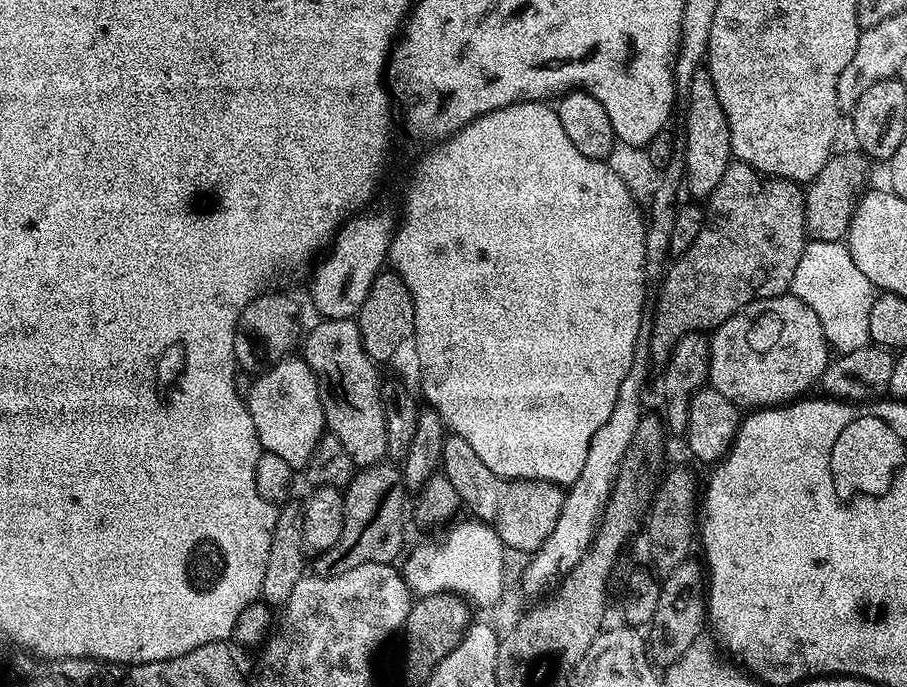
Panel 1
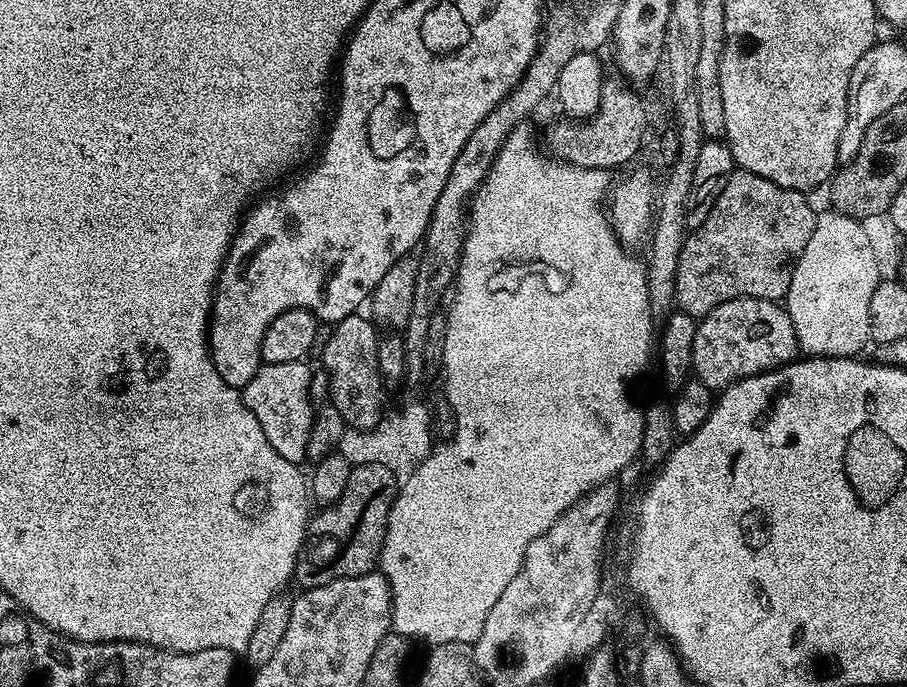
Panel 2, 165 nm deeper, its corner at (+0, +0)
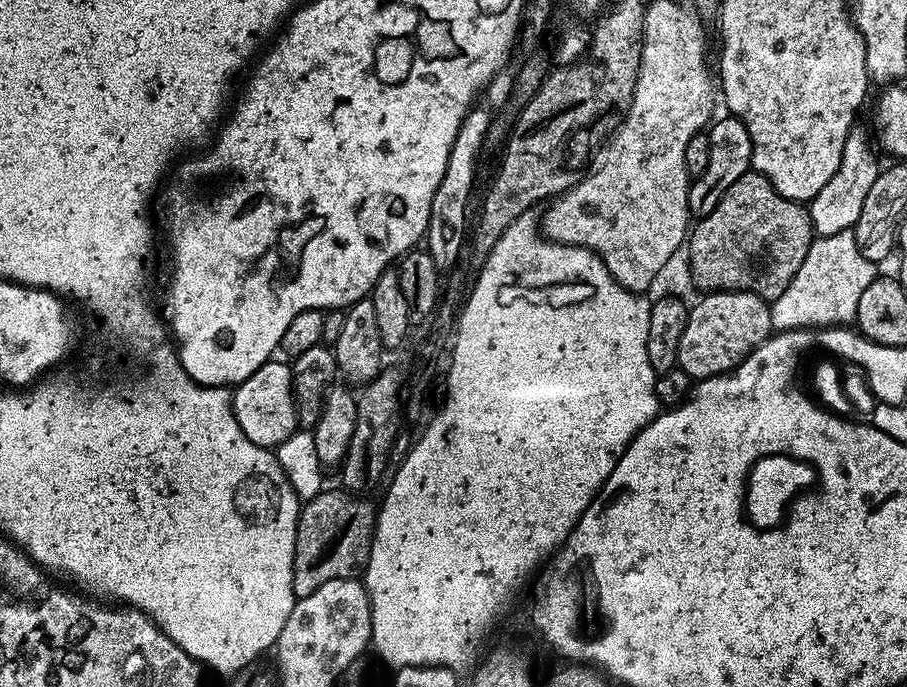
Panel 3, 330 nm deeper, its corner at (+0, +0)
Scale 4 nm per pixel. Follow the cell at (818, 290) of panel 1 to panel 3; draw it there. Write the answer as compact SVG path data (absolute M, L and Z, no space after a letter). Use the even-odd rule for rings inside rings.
M853 229L813 239L806 259L791 280L790 286L771 303L773 331L839 327L853 323L863 291L878 275L876 267L875 261L868 260L862 254Z

